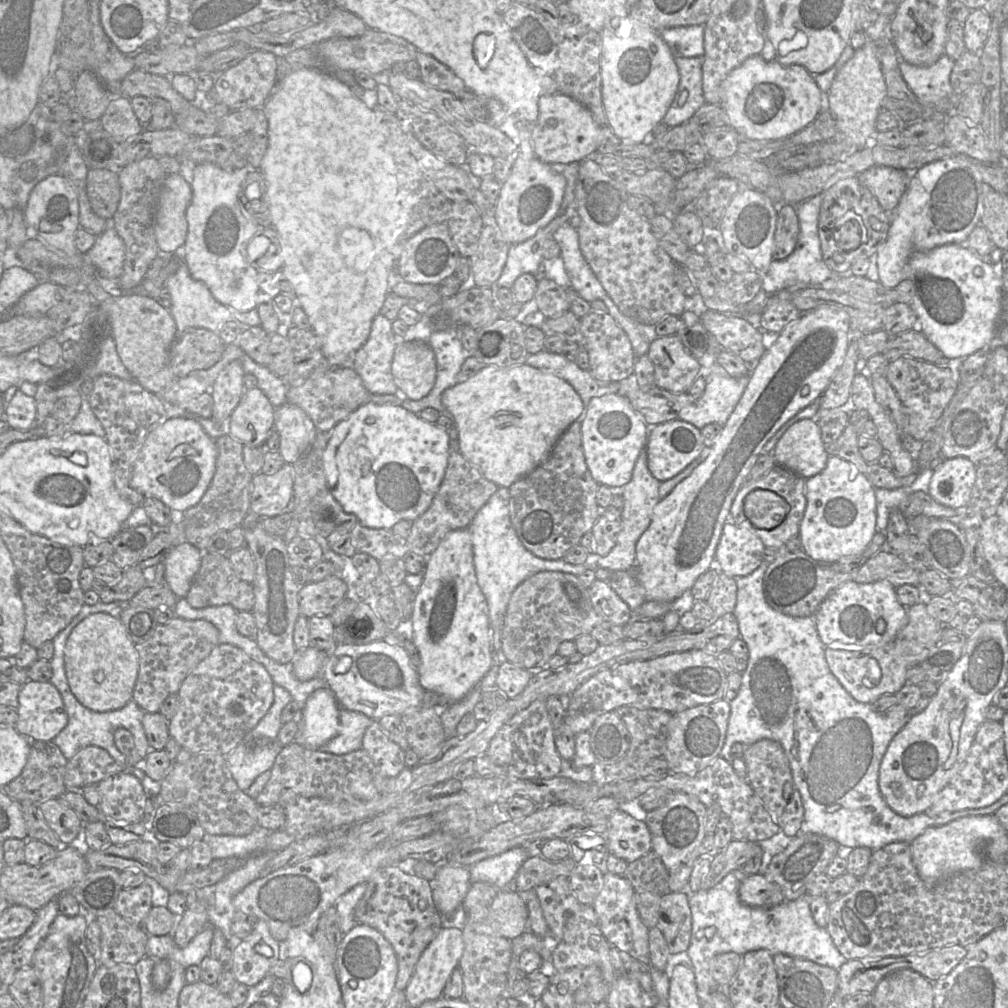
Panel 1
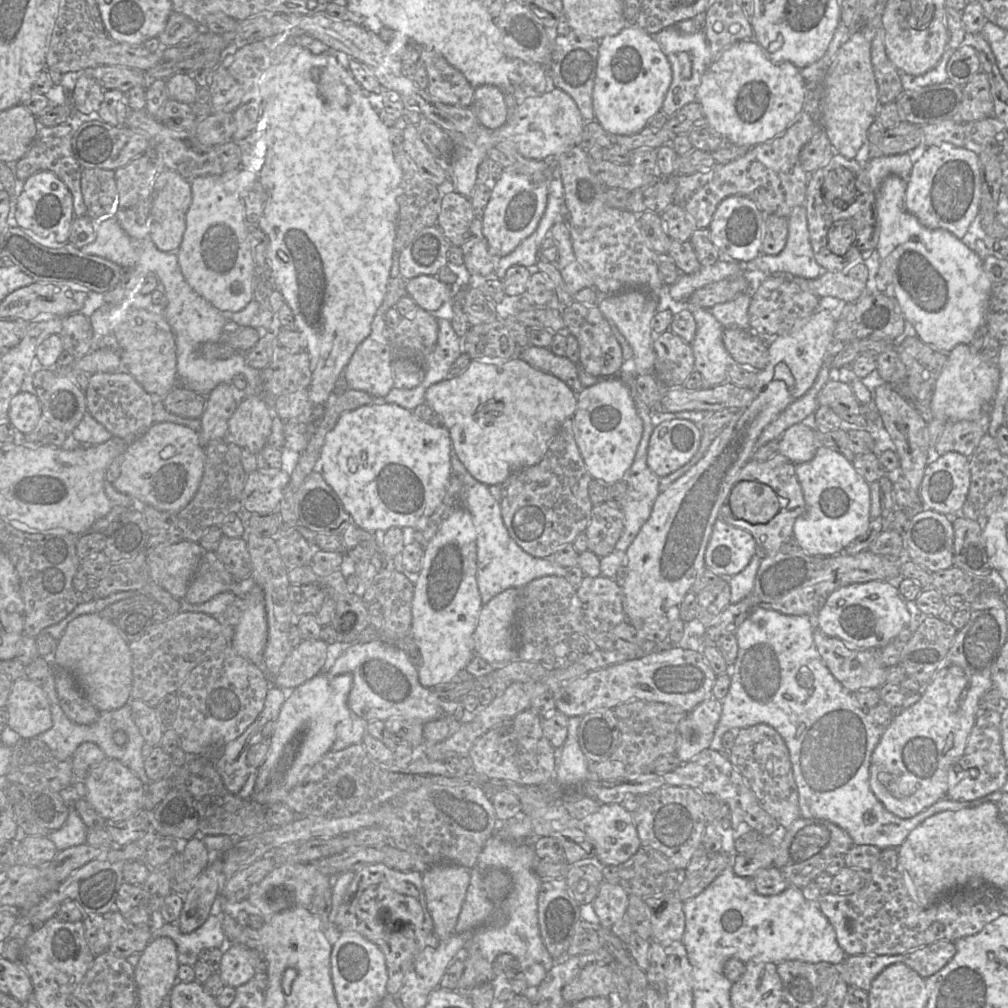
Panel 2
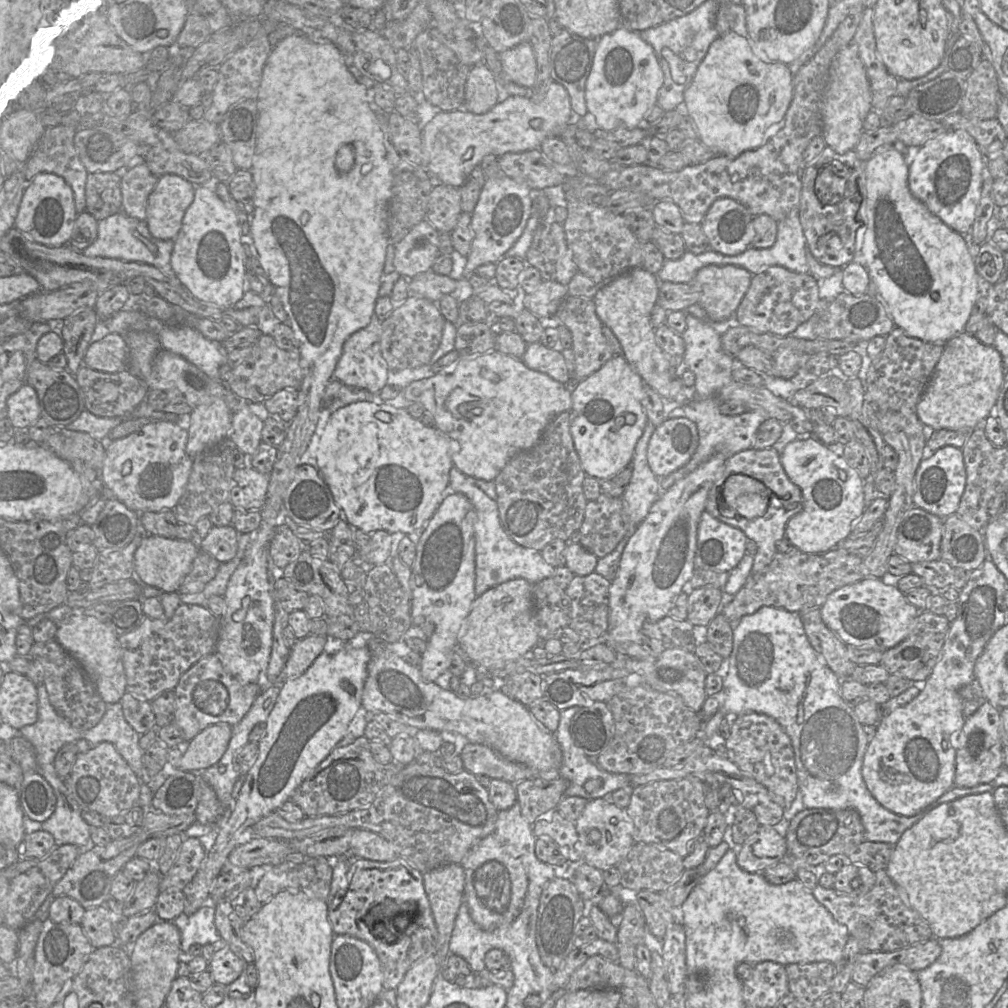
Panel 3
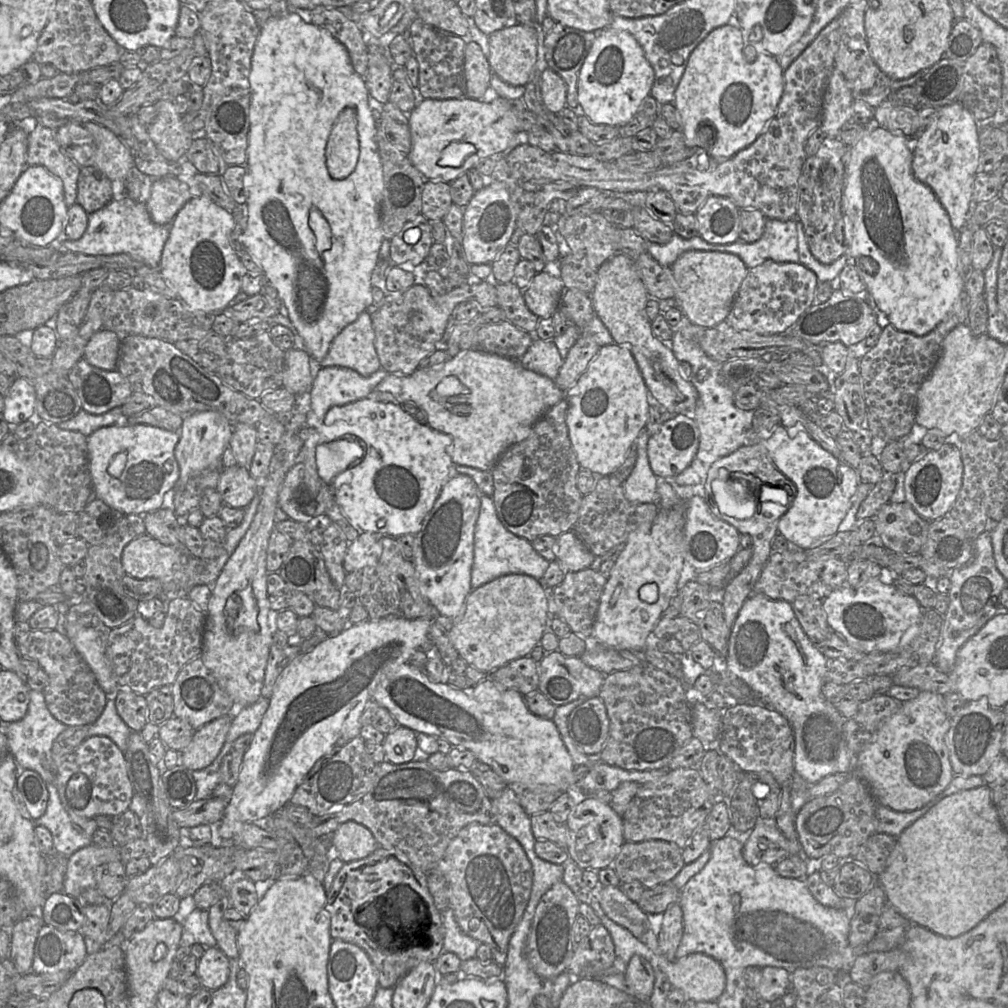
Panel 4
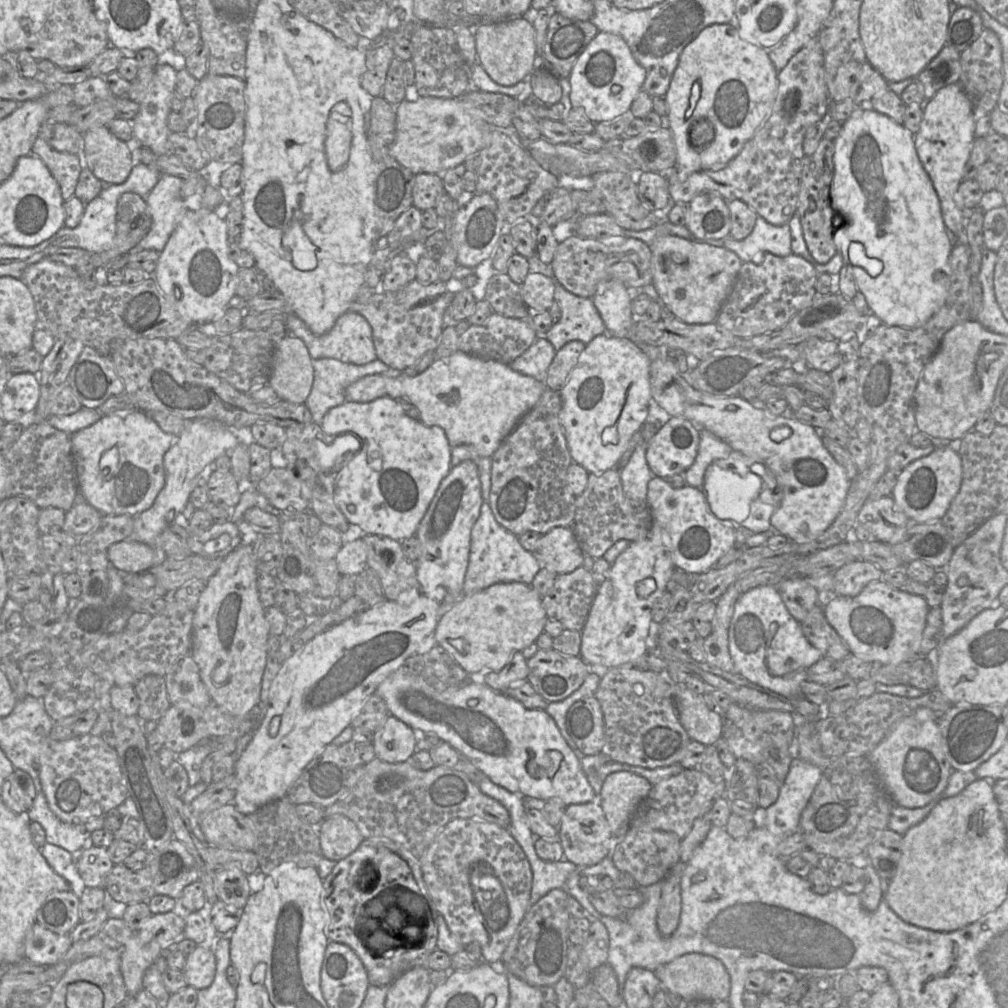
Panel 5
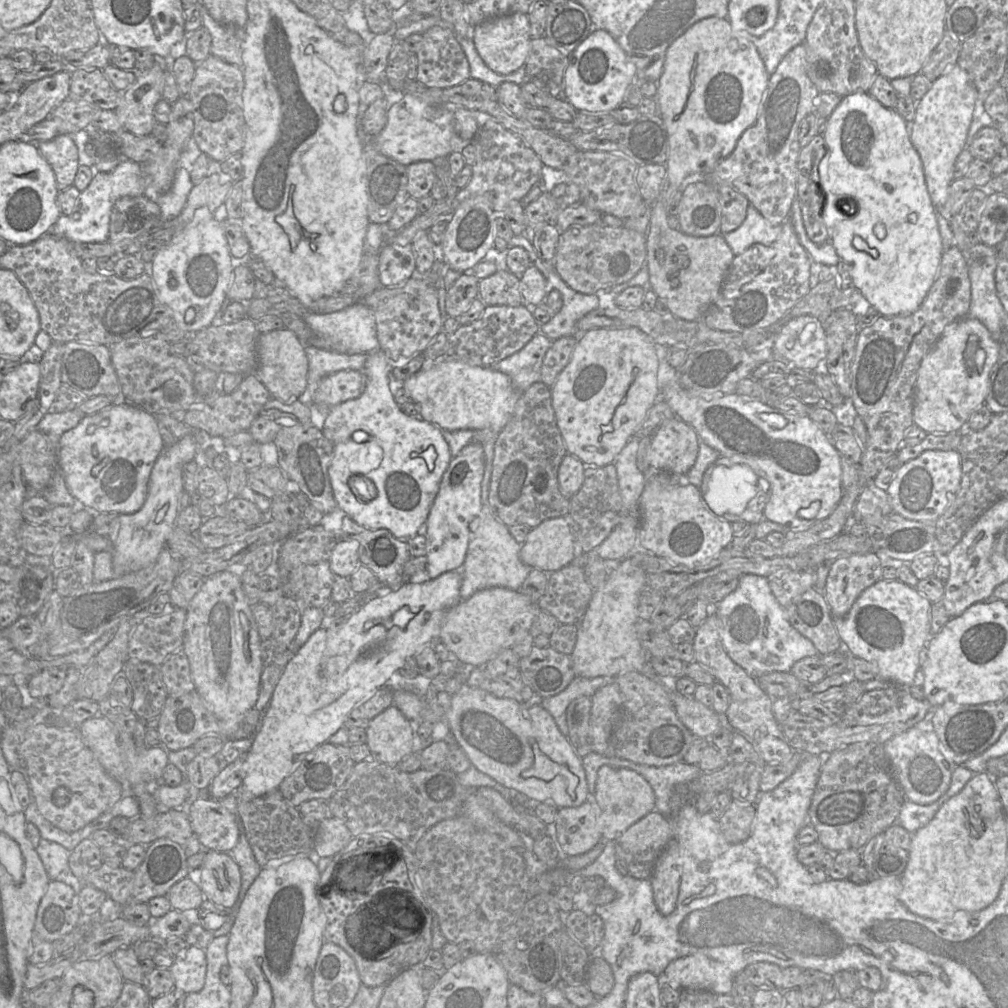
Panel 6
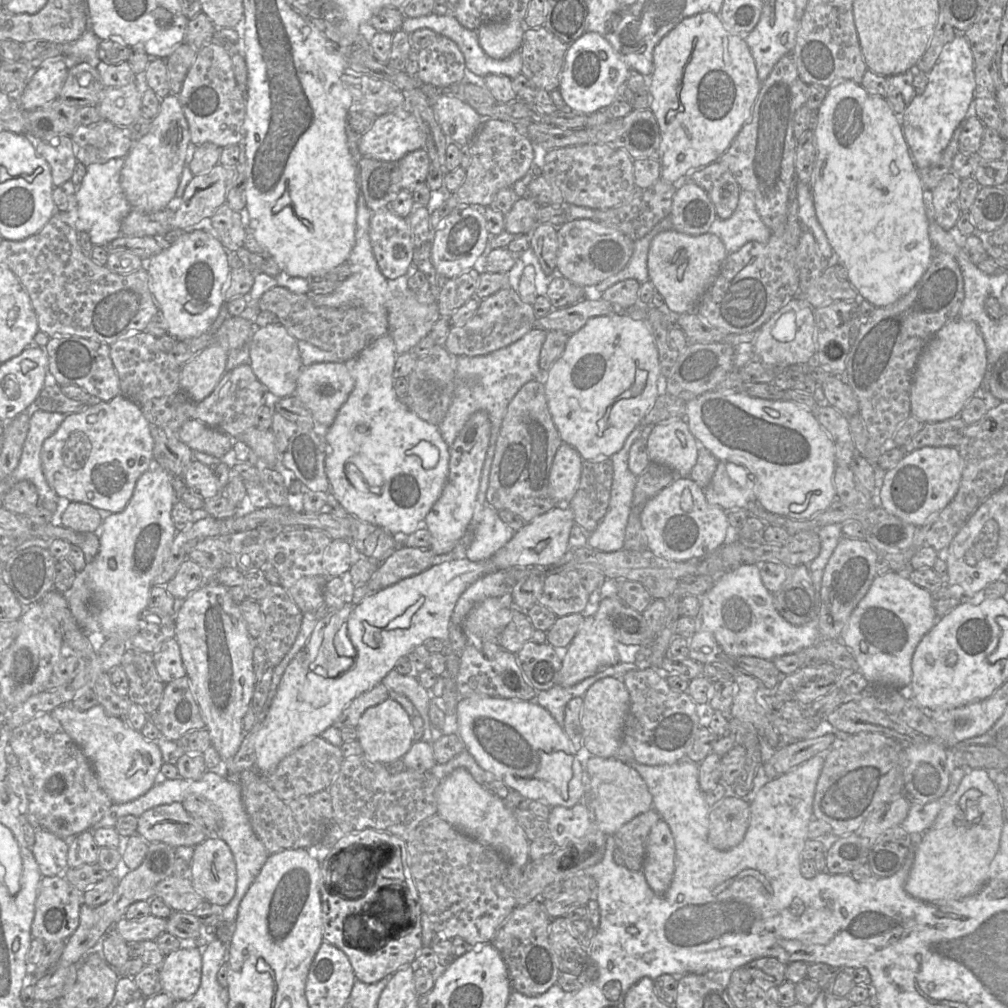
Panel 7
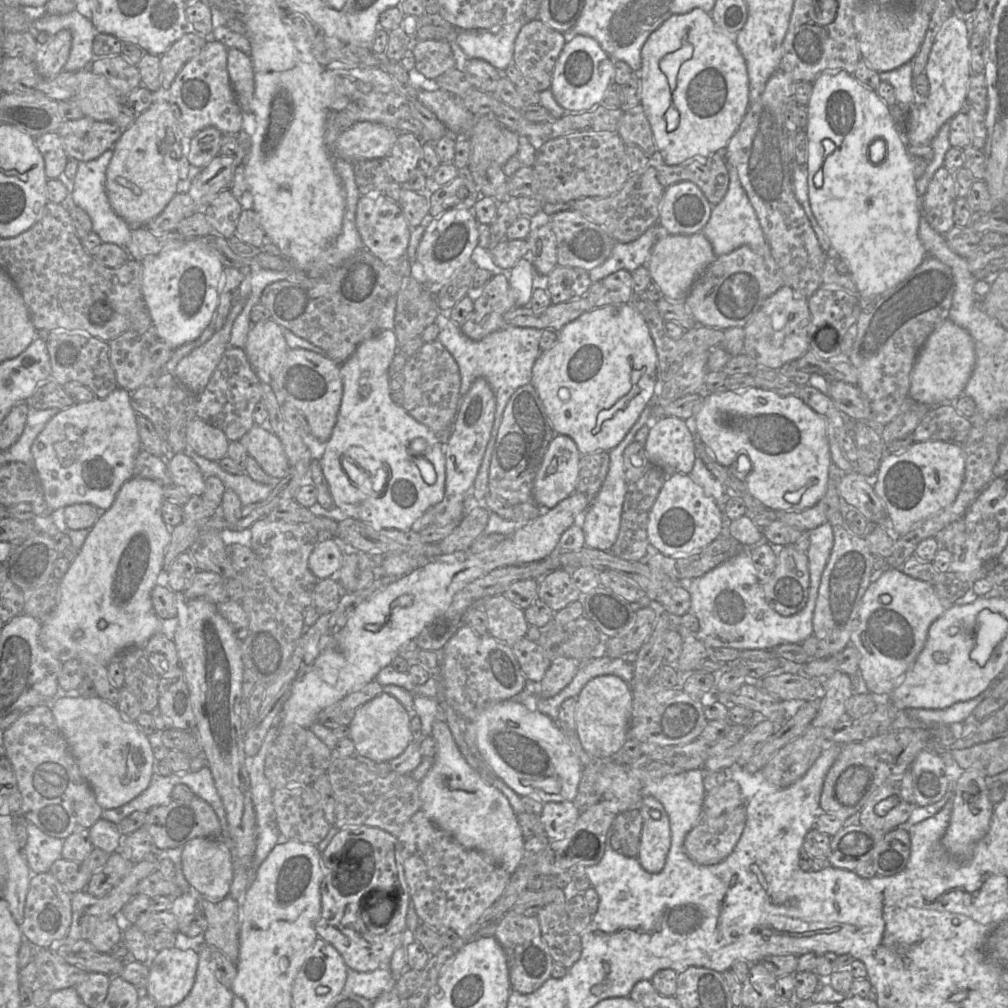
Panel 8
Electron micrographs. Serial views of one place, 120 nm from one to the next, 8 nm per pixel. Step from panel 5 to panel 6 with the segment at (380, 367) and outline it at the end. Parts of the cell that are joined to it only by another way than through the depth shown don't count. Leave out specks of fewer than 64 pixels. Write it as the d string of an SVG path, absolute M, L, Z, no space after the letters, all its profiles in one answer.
M305 345L308 358L308 382L305 392L298 400L306 405L313 404L313 396L320 381L340 370L361 371L368 354L343 354L334 351Z

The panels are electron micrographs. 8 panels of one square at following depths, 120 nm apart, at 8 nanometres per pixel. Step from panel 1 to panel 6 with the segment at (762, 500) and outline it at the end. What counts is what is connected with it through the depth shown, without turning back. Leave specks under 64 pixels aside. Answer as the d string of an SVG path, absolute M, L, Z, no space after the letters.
M716 465L710 472L703 498L719 516L741 514L757 492L757 477L747 465Z

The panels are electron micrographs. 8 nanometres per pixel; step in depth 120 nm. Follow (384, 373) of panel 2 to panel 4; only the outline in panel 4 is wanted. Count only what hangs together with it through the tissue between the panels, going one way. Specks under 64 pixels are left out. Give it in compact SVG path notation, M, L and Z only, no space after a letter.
M362 312L357 319L347 325L332 341L329 351L323 360L316 361L310 356L310 367L313 379L321 367L337 366L349 368L364 377L368 377L381 368L375 349L375 332L372 326L370 312Z

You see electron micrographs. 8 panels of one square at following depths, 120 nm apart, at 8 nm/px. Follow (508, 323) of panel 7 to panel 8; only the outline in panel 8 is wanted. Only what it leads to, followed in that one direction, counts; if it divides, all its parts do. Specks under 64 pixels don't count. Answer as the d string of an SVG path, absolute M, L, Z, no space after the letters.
M503 273L493 274L484 288L475 294L473 312L461 324L461 330L472 340L482 340L507 326L504 314L515 306L508 279Z

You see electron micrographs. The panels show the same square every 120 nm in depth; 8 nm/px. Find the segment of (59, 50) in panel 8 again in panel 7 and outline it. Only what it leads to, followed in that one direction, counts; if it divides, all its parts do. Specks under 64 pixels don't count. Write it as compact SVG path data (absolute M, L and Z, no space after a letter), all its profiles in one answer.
M64 55L44 60L20 96L22 109L35 110L59 98L68 70L68 61Z

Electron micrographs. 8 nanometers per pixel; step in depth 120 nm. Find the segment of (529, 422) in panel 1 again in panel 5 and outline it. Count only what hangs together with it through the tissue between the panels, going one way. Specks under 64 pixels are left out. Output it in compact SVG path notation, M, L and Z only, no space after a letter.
M456 351L449 357L434 360L425 371L415 376L405 375L393 368L382 374L366 375L351 383L345 395L347 401L354 402L370 402L382 396L405 398L420 411L421 422L444 430L450 447L467 444L473 446L480 456L492 457L521 418L538 402L546 388L545 383L513 370L509 364Z

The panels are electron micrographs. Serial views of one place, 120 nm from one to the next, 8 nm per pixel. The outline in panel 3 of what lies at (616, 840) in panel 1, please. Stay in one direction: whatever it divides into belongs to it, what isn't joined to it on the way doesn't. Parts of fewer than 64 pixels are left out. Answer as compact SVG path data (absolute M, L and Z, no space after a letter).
M604 798L589 800L575 821L578 834L581 863L600 871L616 867L628 854L634 844L633 823L625 809L621 809Z

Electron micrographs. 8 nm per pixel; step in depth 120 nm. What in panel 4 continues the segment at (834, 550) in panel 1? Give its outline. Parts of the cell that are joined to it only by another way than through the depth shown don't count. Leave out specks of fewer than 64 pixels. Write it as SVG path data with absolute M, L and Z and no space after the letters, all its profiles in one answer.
M779 425L770 438L760 440L759 443L767 449L777 469L795 486L795 496L793 496L787 512L778 521L778 533L802 549L810 549L835 535L852 504L852 498L860 483L857 470L823 449L806 430L800 430L794 437L791 437L788 429Z

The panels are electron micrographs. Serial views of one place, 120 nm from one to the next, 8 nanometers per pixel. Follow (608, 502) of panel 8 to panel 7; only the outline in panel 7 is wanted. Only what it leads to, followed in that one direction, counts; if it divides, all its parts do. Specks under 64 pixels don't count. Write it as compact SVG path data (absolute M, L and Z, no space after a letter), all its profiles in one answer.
M638 425L627 437L623 447L610 457L613 463L613 481L610 492L610 501L604 518L599 523L598 527L588 536L587 545L593 549L606 553L616 552L623 549L625 529L638 477L635 476L628 467L628 454L631 445L638 439L641 431L642 426Z

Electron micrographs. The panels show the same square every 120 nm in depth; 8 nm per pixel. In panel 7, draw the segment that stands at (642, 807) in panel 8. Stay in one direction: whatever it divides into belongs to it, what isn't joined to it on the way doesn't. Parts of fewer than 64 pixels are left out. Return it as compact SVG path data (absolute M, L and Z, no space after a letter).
M661 818L650 830L646 840L642 872L649 887L658 895L664 895L672 882L675 871L675 842L668 824Z

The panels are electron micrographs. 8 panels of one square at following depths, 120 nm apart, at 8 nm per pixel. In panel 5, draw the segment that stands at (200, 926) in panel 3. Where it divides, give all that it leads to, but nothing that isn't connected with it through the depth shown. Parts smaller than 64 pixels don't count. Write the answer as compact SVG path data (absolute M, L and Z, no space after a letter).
M206 901L205 906L197 912L188 913L185 917L183 938L191 939L198 946L213 948L214 943L220 936L213 926L210 918L212 905Z

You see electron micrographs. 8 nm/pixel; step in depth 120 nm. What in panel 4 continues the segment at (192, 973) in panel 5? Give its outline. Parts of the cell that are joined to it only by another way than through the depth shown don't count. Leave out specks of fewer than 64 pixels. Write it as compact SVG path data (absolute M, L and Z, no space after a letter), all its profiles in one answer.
M206 947L202 957L198 959L195 974L202 987L210 991L217 990L229 979L229 958L218 947Z

